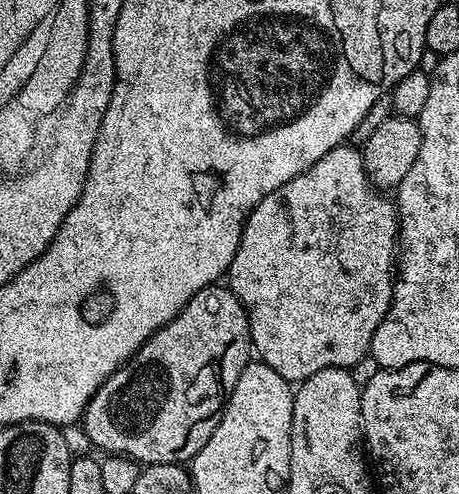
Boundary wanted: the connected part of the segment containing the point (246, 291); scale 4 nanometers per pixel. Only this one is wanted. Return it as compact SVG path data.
M344 142L338 144L325 158L313 162L309 170L297 174L285 186L273 190L249 214L249 218L243 227L243 233L237 246L237 254L233 254L233 262L229 266L225 277L226 287L230 288L239 301L242 302L244 310L247 312L247 321L251 331L251 346L254 355L264 364L268 364L281 378L288 382L302 382L308 380L317 370L326 368L346 368L354 369L354 364L362 356L366 357L371 350L373 334L377 326L387 316L387 311L391 305L391 299L395 297L395 278L397 275L397 249L399 247L399 213L397 204L390 195L384 194L380 189L371 183L367 176L367 171L363 165L363 153L358 147Z

